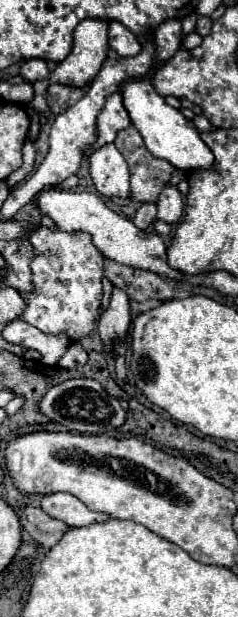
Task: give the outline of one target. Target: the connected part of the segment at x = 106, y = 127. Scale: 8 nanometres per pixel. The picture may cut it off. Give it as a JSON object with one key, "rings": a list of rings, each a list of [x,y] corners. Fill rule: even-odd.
{"rings":[[[117,91],[107,99],[107,103],[105,103],[105,107],[103,107],[99,119],[97,119],[99,137],[97,137],[97,143],[87,151],[87,155],[93,153],[97,147],[101,147],[105,143],[113,143],[117,133],[121,129],[127,129],[129,125],[131,125],[131,119],[129,119],[129,113],[123,105],[123,95]]]}

